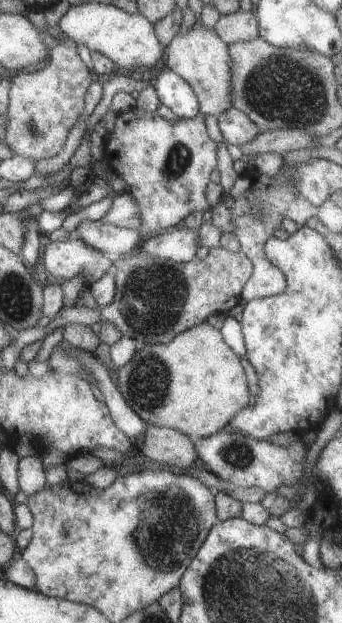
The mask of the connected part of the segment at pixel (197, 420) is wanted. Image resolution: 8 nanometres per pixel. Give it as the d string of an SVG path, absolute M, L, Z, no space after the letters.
M207 321L170 342L143 345L113 377L124 400L147 425L171 428L194 439L228 428L232 417L251 402L240 356L226 344L221 330Z

